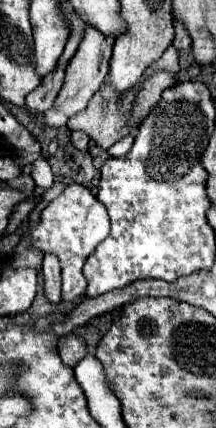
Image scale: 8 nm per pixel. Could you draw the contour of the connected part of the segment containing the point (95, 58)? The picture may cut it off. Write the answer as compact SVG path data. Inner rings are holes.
M93 26L85 28L85 38L81 40L75 56L71 58L71 62L69 62L69 66L65 70L63 88L59 90L59 96L57 96L53 108L49 108L45 112L45 124L47 126L65 126L69 116L85 110L91 96L95 94L95 90L99 90L99 86L103 84L103 78L109 72L109 60L111 60L111 54L113 54L113 44L115 44L113 36L101 34Z

